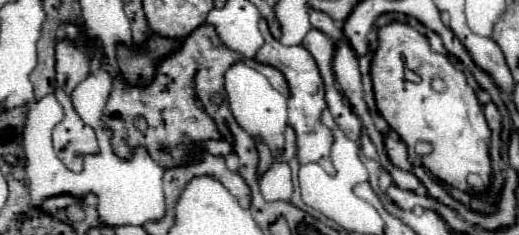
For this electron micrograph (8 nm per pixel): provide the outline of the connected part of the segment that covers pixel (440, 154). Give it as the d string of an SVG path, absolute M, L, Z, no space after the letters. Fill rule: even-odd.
M391 22L383 28L379 28L379 38L377 38L379 46L371 58L371 82L373 82L373 92L375 92L375 102L377 102L377 110L379 114L387 120L387 124L399 134L399 138L407 144L409 148L409 156L413 162L425 166L431 174L435 174L439 180L451 184L453 188L459 188L463 192L471 192L469 184L467 184L467 174L479 174L483 178L485 184L489 184L489 176L491 176L491 160L489 160L489 136L491 130L485 122L483 110L477 102L475 90L467 84L467 78L461 70L457 70L449 58L445 54L433 52L425 40L425 36L421 36L415 28L411 28L409 24L401 24L401 22ZM405 58L411 66L411 70L415 74L421 76L421 84L413 84L409 80L403 78L403 66L405 66ZM433 78L441 78L447 86L445 92L435 92L431 88ZM417 142L429 142L433 144L433 152L419 156L415 154L415 144Z

